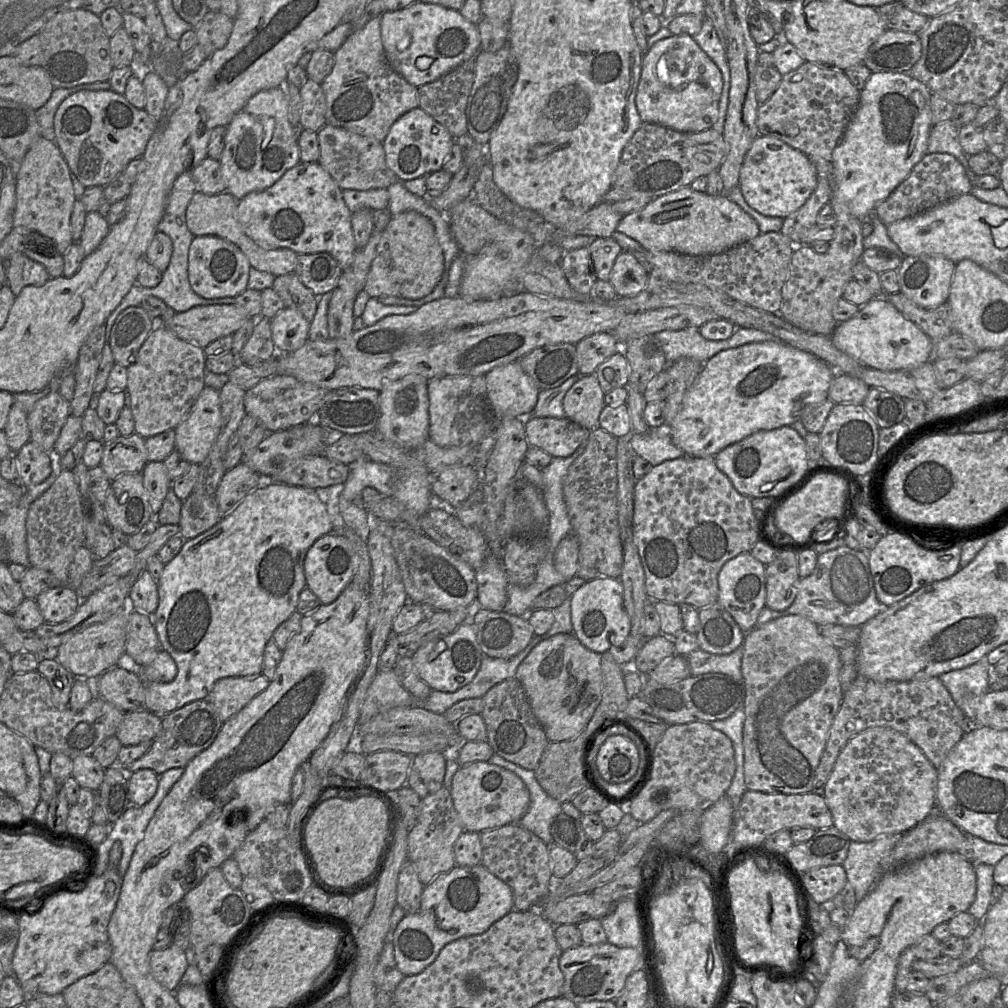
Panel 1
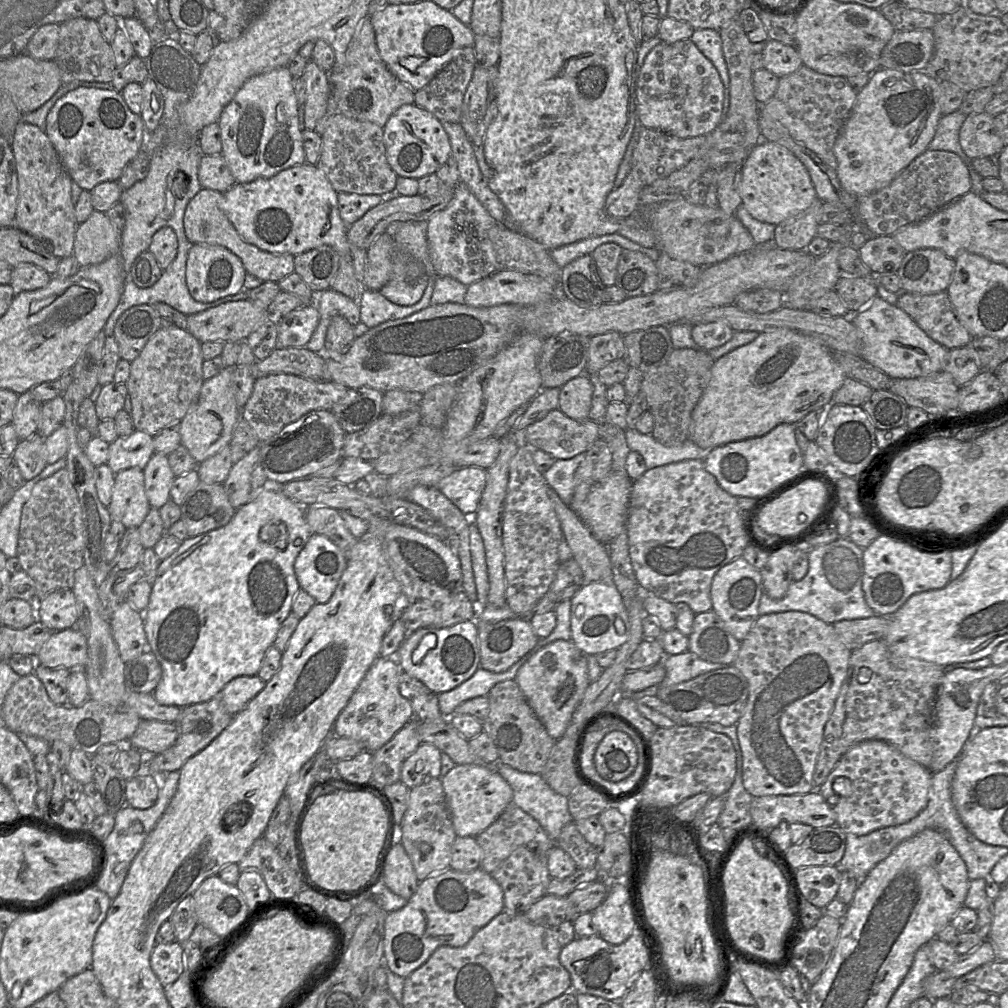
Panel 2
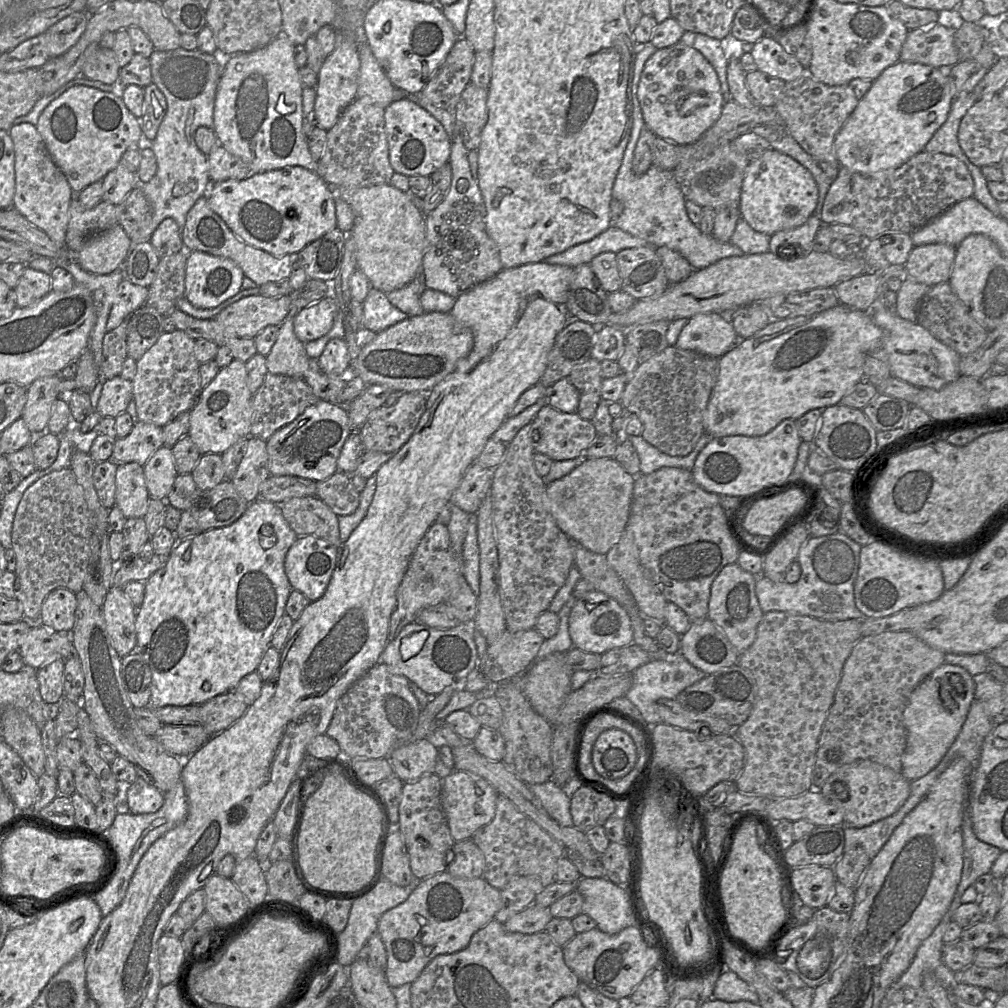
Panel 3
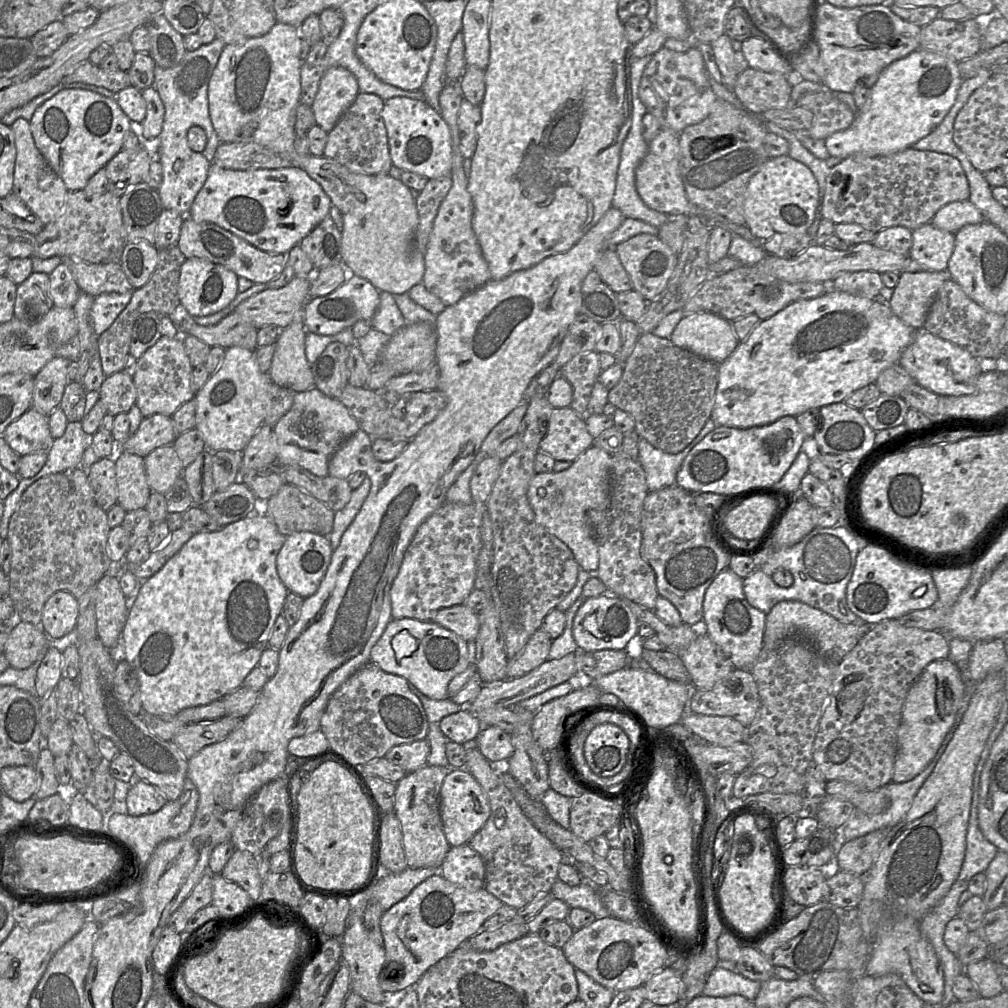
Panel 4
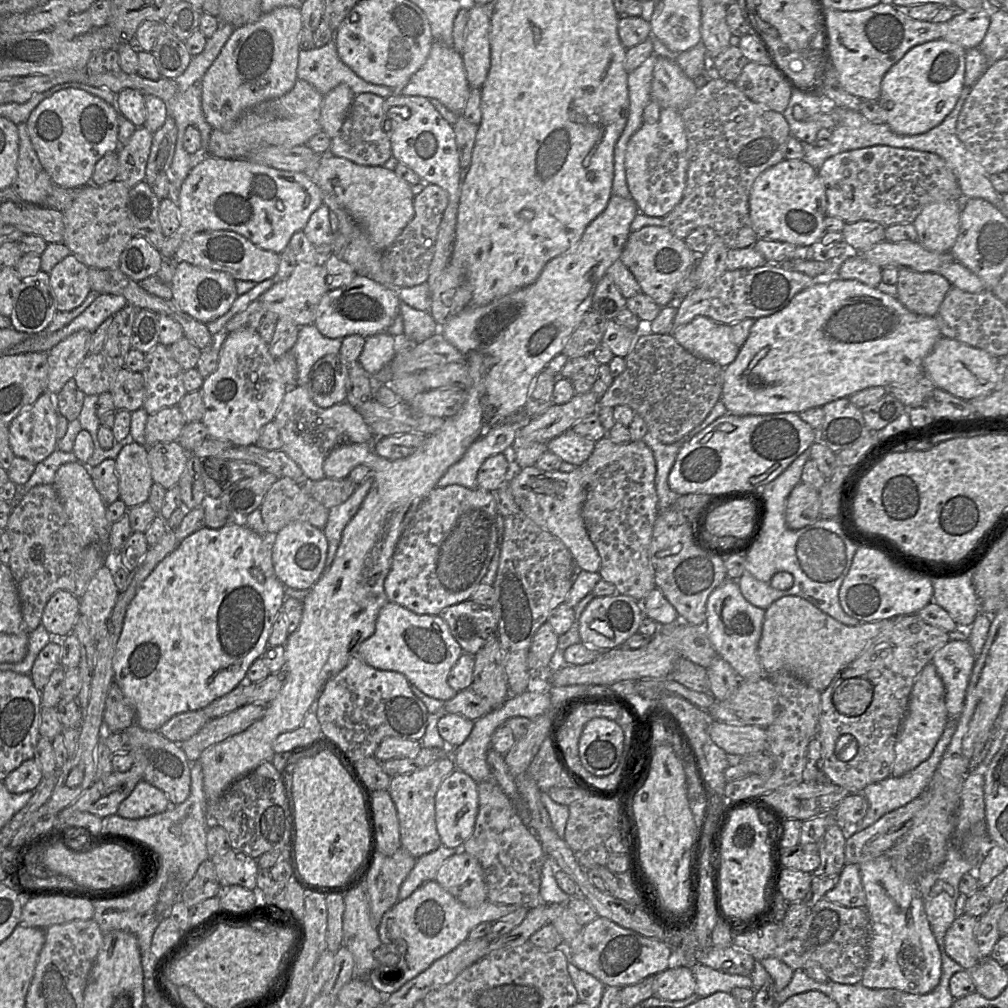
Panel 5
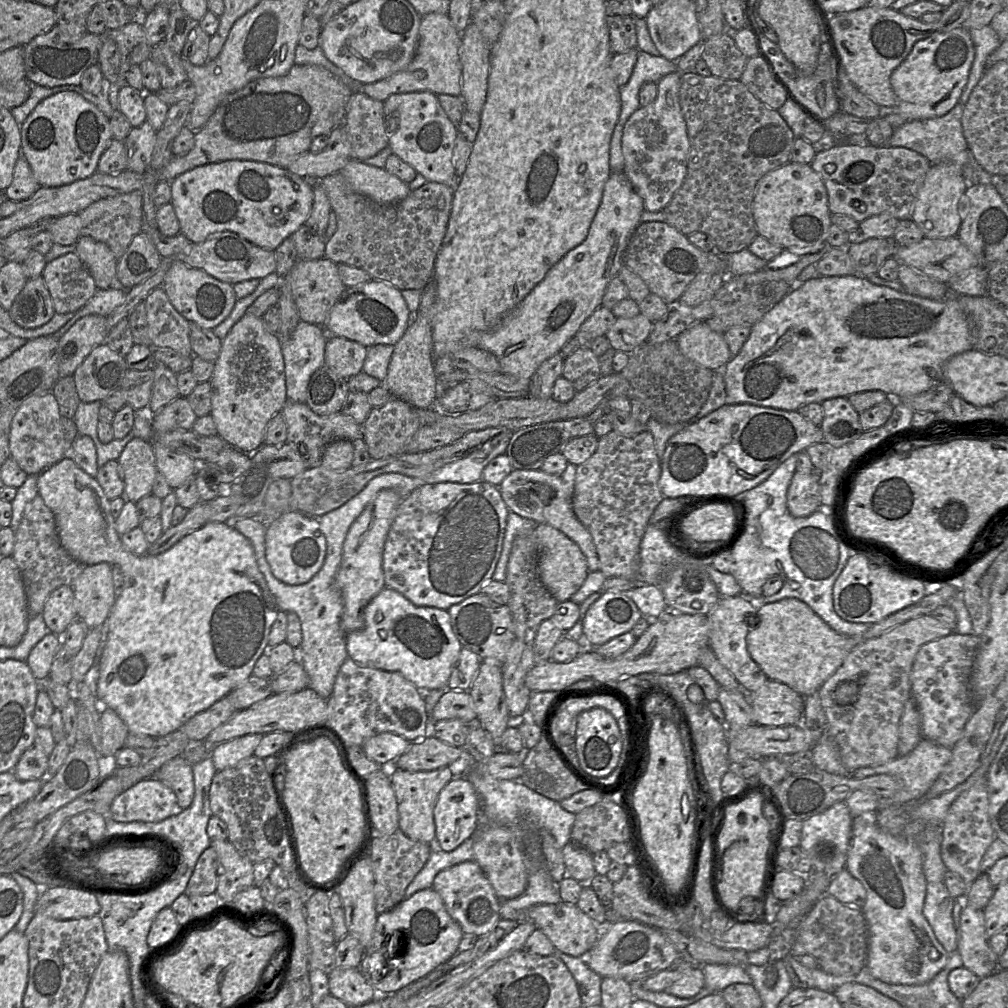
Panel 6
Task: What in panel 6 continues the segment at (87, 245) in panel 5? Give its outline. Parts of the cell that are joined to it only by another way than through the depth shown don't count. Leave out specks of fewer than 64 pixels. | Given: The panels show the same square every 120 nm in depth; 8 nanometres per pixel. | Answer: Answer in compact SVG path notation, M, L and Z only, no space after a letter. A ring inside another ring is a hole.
M141 191L120 194L98 200L78 213L80 236L89 236L106 244L117 260L127 250L132 239L143 231L143 207Z

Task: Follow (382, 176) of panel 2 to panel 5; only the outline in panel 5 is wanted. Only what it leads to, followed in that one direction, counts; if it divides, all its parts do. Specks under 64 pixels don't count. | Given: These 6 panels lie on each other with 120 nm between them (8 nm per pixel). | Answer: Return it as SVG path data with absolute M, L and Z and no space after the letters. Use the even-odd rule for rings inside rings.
M373 93L355 95L339 133L332 138L331 155L364 166L383 166L392 156L391 142L385 128L384 98Z

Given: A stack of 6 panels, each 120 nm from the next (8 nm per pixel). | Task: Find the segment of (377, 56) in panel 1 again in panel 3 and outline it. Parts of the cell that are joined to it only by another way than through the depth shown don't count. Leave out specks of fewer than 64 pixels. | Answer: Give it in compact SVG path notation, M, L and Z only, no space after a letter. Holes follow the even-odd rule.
M364 40L360 45L358 44L358 57L360 66L357 98L369 98L385 110L392 102L400 100L404 95L416 95L405 93L391 83Z

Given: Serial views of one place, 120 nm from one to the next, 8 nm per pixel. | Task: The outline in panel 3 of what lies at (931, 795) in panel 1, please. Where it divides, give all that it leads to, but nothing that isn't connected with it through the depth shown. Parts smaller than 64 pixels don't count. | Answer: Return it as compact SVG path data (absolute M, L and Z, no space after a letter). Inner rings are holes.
M859 760L840 767L817 789L843 813L846 827L861 828L885 819L897 812L910 795L910 782L901 773L870 760ZM834 783L841 785L848 798L841 800L833 790Z

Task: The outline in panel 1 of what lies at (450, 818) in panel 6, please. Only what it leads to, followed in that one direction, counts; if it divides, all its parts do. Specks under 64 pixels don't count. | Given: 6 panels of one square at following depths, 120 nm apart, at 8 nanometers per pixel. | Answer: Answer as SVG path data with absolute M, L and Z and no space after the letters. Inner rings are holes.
M487 761L461 766L453 776L450 795L464 831L477 833L519 823L530 805L529 790L521 778Z

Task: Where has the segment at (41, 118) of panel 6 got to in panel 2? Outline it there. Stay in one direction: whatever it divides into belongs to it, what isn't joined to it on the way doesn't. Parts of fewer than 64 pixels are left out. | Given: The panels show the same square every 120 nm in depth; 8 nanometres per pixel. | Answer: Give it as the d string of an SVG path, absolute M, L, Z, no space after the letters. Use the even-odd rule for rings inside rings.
M77 88L58 99L46 117L45 134L57 151L71 180L87 191L102 182L117 182L124 167L141 150L145 150L146 135L148 136L141 116L129 109L121 92L96 88Z

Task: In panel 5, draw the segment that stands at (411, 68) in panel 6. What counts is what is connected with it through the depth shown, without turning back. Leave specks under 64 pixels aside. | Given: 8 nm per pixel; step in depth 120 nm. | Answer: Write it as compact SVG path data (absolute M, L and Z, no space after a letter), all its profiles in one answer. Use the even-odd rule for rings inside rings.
M434 40L429 54L418 71L409 79L401 89L393 89L394 94L405 96L424 96L435 98L455 114L461 115L467 103L470 86L466 79L461 54L452 45Z

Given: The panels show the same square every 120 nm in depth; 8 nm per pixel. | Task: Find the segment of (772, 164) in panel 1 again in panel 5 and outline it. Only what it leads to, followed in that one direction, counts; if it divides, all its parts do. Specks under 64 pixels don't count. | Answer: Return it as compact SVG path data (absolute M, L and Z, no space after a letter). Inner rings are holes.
M783 159L779 163L763 171L755 179L751 187L750 196L749 196L750 220L751 220L752 228L757 234L758 239L787 242L795 246L811 246L816 242L820 241L821 237L824 235L824 233L826 233L825 226L824 226L824 219L827 217L826 208L827 208L827 198L825 193L825 187L820 177L818 176L817 170L813 168L809 163L805 162L804 160L798 160L798 159L795 160Z

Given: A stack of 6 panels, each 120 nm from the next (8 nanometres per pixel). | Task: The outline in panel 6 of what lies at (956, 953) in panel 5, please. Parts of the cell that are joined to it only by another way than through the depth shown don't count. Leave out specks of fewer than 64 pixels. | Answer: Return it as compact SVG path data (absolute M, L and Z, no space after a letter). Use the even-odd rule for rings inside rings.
M966 905L960 915L960 928L957 930L957 950L963 967L980 979L998 968L998 958L986 937L984 911Z

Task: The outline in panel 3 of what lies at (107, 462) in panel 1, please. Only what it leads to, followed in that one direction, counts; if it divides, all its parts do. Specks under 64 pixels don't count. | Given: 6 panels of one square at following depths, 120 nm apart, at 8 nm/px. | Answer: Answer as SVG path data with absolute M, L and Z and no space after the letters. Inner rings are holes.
M137 421L127 436L114 440L111 460L117 464L136 462L144 466L163 445L163 427Z

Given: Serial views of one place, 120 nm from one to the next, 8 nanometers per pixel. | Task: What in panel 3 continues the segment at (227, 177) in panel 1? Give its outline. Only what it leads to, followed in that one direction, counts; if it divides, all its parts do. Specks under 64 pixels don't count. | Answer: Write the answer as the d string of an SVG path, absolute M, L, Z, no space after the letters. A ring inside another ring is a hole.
M282 34L260 49L224 57L214 101L214 132L218 143L247 163L252 173L286 166L300 166L318 173L318 162L312 158L302 131L302 85L294 62L293 49L294 45Z

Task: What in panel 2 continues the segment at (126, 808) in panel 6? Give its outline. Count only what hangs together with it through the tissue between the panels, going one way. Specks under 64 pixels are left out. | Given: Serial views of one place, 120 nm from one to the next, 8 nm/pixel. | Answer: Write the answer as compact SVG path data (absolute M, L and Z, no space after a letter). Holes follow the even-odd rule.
M140 772L127 780L125 790L128 805L140 810L154 806L160 791L160 778L163 776Z

